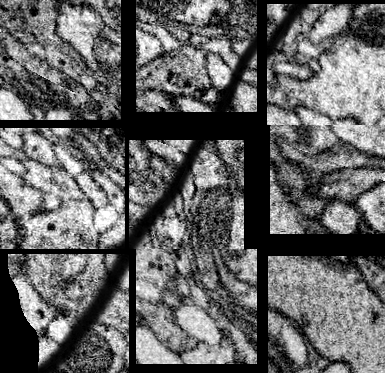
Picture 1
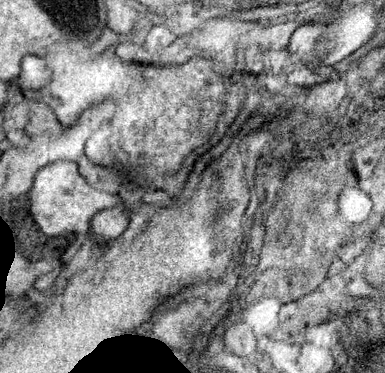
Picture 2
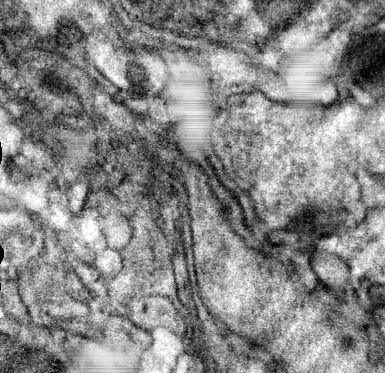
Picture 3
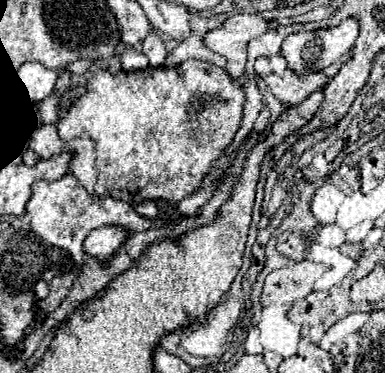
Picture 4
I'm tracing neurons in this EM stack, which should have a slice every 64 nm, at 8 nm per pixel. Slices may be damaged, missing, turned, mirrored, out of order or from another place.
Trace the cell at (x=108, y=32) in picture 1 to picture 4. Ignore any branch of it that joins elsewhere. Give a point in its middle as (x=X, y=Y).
(x=306, y=52)

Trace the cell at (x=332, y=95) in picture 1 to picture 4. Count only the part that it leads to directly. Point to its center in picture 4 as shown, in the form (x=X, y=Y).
(x=156, y=131)

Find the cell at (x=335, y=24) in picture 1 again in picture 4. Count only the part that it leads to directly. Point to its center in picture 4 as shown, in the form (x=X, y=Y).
(x=133, y=25)

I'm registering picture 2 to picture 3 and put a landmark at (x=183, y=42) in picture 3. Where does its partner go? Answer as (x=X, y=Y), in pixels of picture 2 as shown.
(x=274, y=14)

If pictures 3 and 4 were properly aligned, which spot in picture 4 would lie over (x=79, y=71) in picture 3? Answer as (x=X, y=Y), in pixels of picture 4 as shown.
(x=372, y=48)

